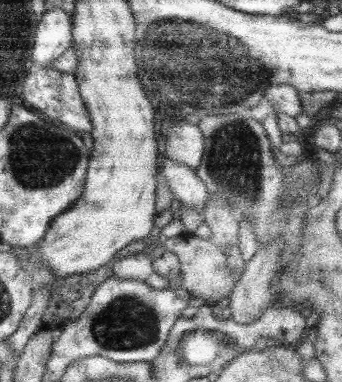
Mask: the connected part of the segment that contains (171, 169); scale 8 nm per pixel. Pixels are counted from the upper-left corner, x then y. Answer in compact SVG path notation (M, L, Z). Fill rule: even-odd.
M163 157L156 167L159 167L158 173L164 178L173 200L177 200L181 208L201 214L209 193L194 171L185 165L170 161L167 157Z

